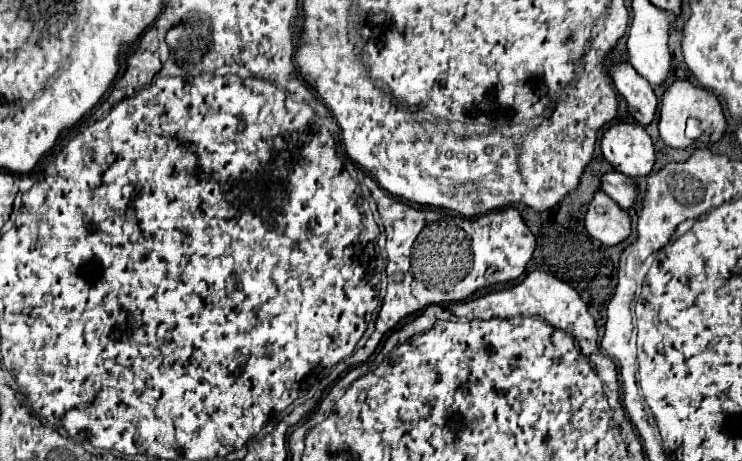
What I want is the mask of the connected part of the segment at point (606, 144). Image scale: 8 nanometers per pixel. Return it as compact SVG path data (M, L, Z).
M616 123L604 131L602 153L616 171L630 177L648 177L656 161L646 129L630 123Z

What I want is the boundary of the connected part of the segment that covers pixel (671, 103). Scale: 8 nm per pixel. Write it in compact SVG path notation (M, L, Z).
M680 79L680 81L674 81L668 87L668 91L664 93L664 97L662 97L658 129L660 129L660 137L664 139L664 143L668 147L672 147L672 149L686 149L686 147L692 145L692 141L684 135L684 125L686 125L688 117L694 117L694 119L700 121L700 131L716 131L716 141L726 131L726 121L724 121L724 115L722 115L722 109L720 109L718 101L716 101L716 97L710 91L692 85L690 81Z

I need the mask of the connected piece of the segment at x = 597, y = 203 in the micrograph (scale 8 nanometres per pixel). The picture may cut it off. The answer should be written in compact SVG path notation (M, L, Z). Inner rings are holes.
M598 191L588 205L586 229L600 243L614 247L630 235L632 221L624 209L620 209L608 195L604 195L604 191Z

